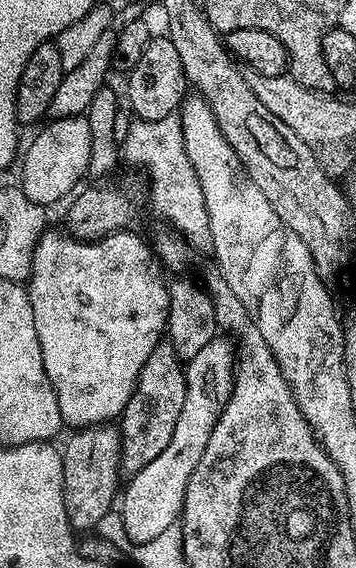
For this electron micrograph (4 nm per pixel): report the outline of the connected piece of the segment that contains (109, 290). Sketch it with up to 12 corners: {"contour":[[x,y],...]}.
{"contour":[[44,230],[29,305],[68,428],[118,420],[167,330],[134,230]]}

